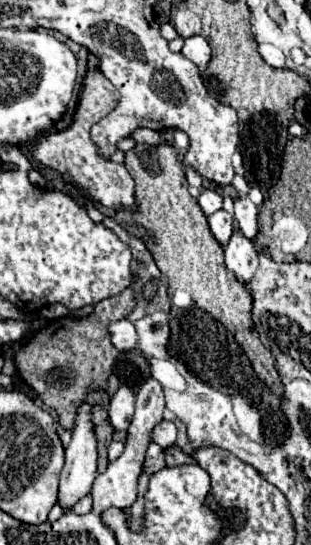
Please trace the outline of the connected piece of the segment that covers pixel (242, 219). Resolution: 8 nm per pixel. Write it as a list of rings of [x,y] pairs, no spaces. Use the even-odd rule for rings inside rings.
[[[246,195],[234,197],[234,217],[236,217],[236,223],[242,229],[242,233],[246,237],[254,239],[254,235],[258,231],[258,223],[256,223],[258,209],[256,209],[256,205]]]

